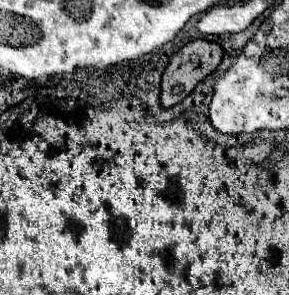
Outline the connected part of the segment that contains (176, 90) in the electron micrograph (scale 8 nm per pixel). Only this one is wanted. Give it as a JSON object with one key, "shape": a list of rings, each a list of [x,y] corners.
{"shape":[[[197,39],[179,49],[163,71],[161,107],[169,109],[183,101],[199,81],[217,69],[223,49],[217,43]]]}

